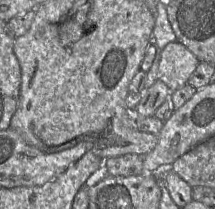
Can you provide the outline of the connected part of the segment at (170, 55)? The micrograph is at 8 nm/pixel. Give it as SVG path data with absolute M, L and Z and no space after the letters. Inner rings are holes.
M177 40L170 42L161 50L158 80L174 92L188 84L198 64L198 58L182 43Z

